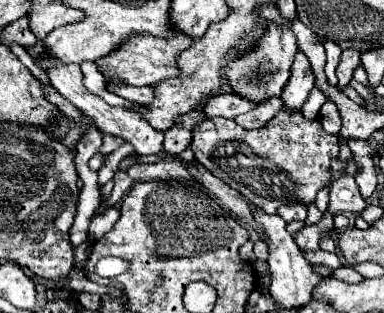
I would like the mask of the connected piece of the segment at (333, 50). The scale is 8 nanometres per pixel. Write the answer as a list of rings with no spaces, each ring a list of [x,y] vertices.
[[[330,40],[324,43],[324,48],[325,48],[326,57],[327,57],[327,62],[324,67],[325,75],[330,85],[337,86],[338,79],[336,77],[335,70],[339,63],[339,60],[342,54],[342,50],[338,44]]]

